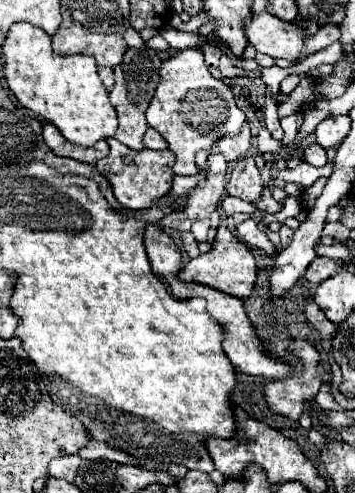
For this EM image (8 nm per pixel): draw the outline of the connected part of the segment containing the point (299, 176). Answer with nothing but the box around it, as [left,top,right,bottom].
[295,162,333,188]

